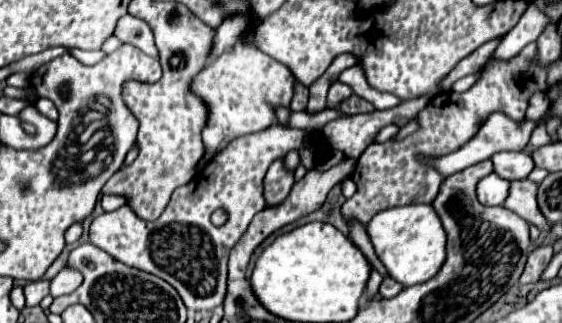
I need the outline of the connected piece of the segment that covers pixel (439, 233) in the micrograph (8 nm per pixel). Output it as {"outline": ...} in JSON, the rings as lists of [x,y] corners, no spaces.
{"outline":[[[407,205],[383,209],[367,223],[367,235],[373,243],[379,261],[385,265],[389,277],[399,281],[403,287],[429,281],[439,271],[439,265],[443,265],[445,261],[447,237],[431,205]]]}

